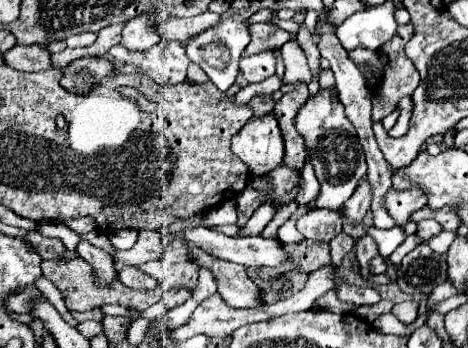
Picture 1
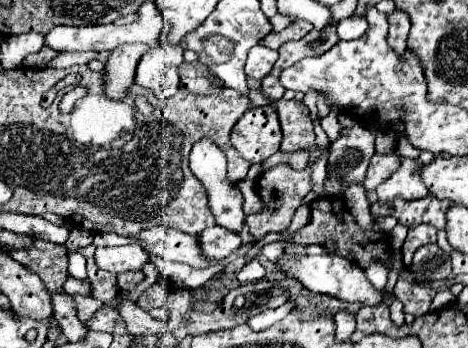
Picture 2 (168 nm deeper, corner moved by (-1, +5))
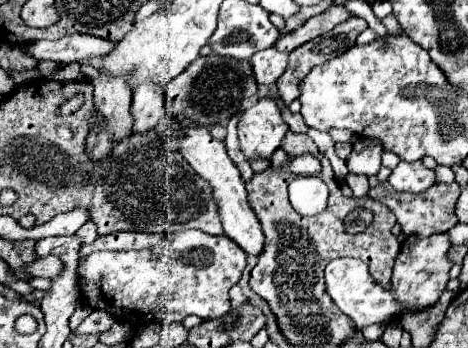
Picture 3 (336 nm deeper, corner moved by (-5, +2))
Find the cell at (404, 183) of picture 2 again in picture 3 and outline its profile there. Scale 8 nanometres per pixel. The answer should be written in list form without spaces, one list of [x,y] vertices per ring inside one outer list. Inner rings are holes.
[[[420,160],[416,162],[400,162],[390,178],[388,184],[396,190],[396,192],[412,192],[412,194],[422,194],[426,192],[432,184],[436,184],[434,180],[434,170],[426,168]]]

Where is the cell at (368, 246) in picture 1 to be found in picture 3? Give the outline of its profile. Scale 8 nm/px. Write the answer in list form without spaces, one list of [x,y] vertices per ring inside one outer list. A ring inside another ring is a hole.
[[[348,174],[346,178],[346,184],[352,188],[352,194],[354,196],[358,196],[358,198],[362,198],[362,196],[368,196],[368,190],[370,190],[370,186],[368,186],[368,178],[366,176],[358,176],[358,174]]]

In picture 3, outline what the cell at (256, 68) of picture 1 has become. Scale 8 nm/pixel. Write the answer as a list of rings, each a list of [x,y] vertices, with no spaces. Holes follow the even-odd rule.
[[[274,46],[260,50],[258,54],[254,54],[254,58],[250,58],[252,72],[258,84],[274,84],[282,76],[286,62],[288,62],[288,54],[278,52]]]

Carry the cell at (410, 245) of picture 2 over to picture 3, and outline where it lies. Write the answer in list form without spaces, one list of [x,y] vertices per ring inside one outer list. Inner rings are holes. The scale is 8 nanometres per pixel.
[[[432,234],[430,238],[422,238],[422,240],[416,236],[408,236],[406,242],[402,244],[398,262],[392,272],[392,290],[380,288],[368,274],[368,268],[362,260],[356,258],[330,260],[324,270],[326,294],[358,328],[378,322],[388,322],[390,318],[396,318],[402,308],[418,310],[432,306],[448,284],[450,262],[444,260],[448,248],[450,248],[448,234]]]

